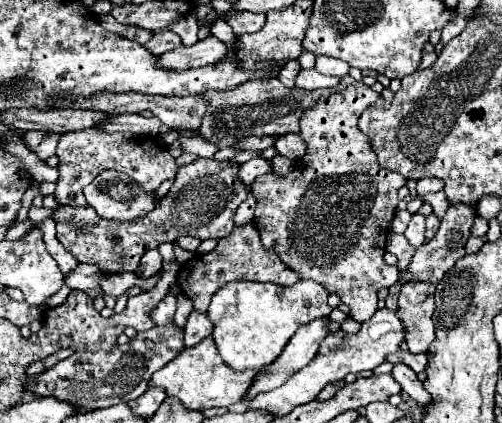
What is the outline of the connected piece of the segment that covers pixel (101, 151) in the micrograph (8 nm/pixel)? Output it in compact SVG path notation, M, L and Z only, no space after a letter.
M95 127L65 133L57 147L57 159L59 159L59 179L53 195L59 205L71 205L71 207L89 207L87 201L83 199L83 187L89 185L105 169L127 173L145 191L155 191L163 181L173 179L179 169L177 161L169 155L169 151L161 149L161 145L151 137L121 135L121 133L107 135L97 131Z

